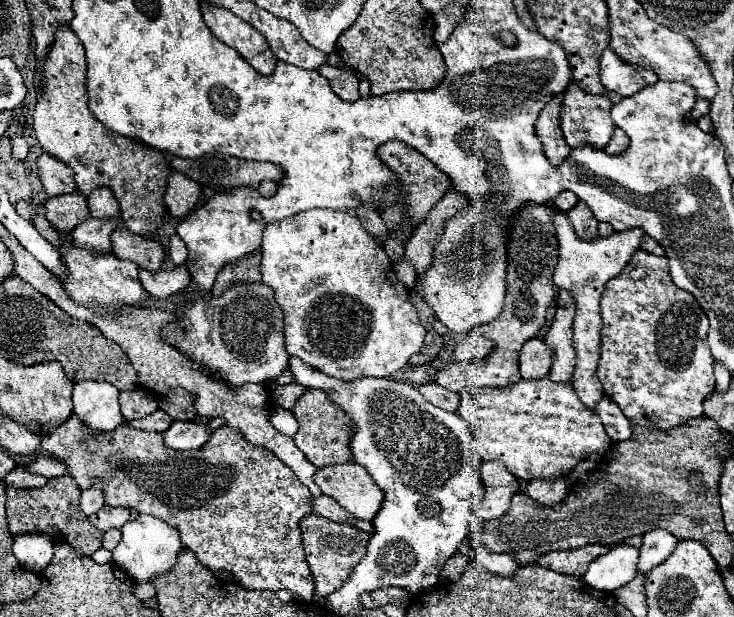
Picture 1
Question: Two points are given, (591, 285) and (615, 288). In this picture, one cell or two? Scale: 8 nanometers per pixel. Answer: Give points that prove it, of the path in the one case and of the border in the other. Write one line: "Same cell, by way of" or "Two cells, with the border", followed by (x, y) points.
Two cells, with the border (597, 366), (601, 353), (600, 333), (603, 323), (600, 303), (604, 287), (612, 277), (620, 274), (625, 264), (630, 261), (632, 255), (640, 248)

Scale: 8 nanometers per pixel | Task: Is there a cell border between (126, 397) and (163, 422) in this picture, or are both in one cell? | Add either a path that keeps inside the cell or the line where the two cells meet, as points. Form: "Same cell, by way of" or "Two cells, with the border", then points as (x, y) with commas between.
Two cells, with the border (129, 422), (146, 417), (146, 415), (151, 415), (159, 408)

